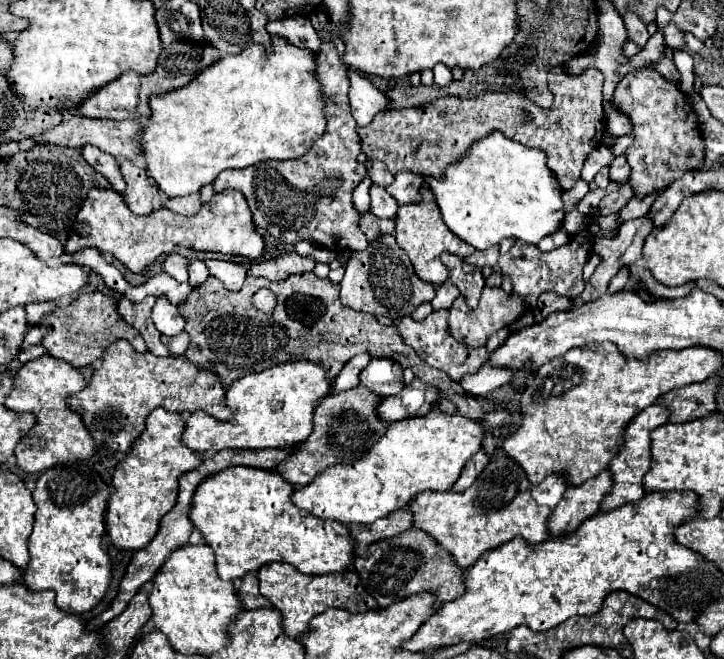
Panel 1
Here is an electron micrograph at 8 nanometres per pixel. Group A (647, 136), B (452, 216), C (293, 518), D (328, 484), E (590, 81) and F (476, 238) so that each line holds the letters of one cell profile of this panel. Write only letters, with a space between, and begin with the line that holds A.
A
B F
C
D
E

